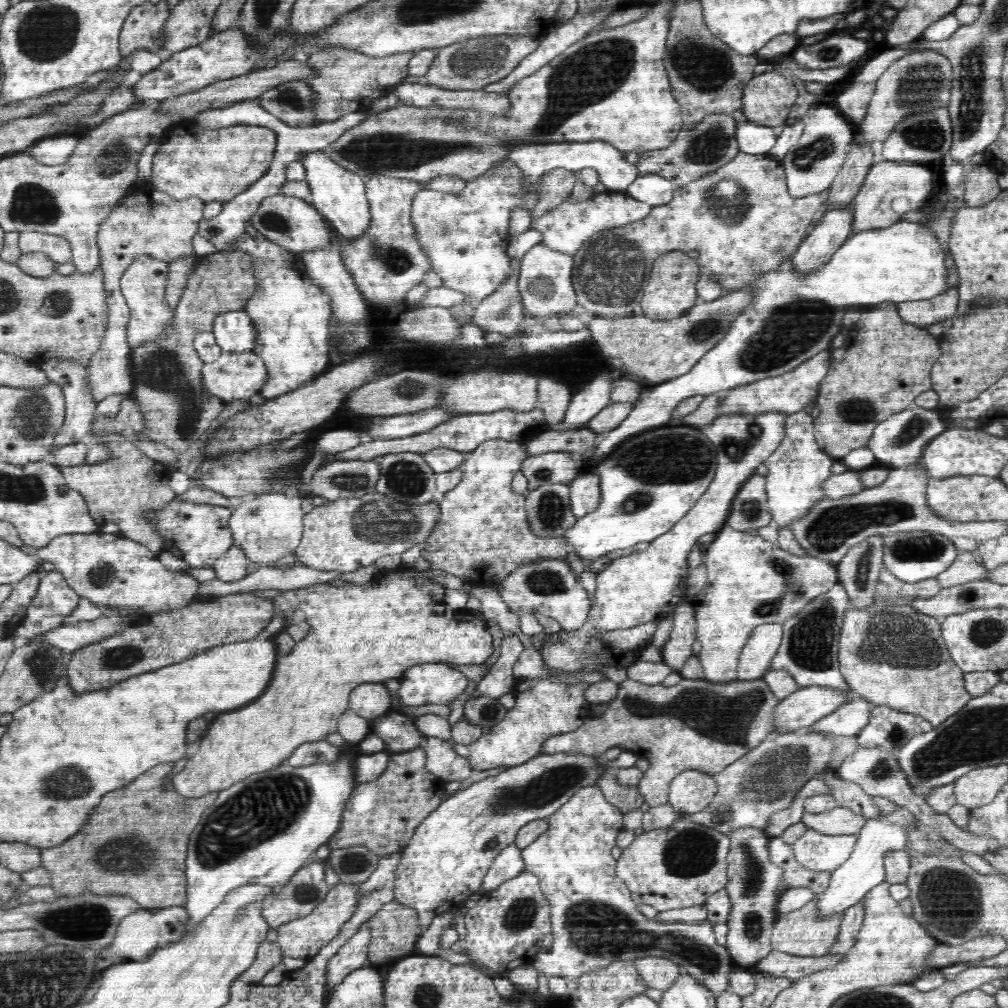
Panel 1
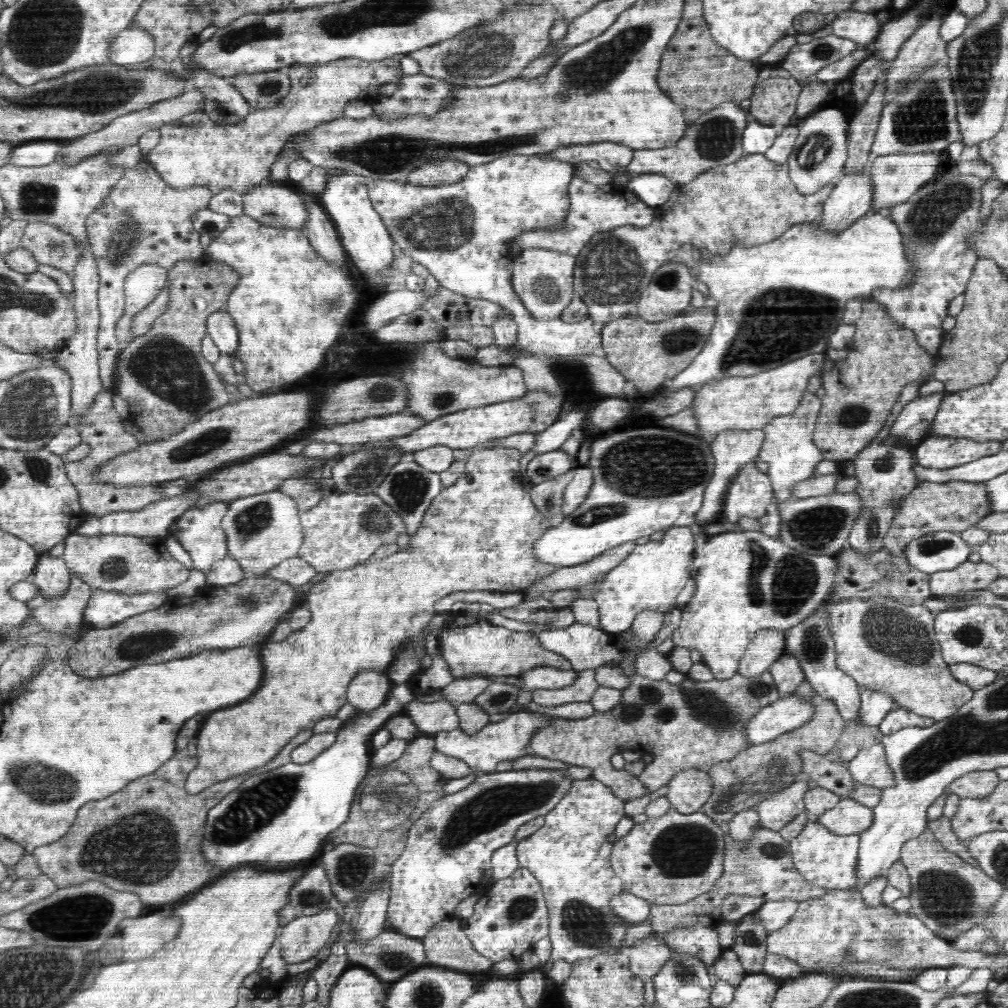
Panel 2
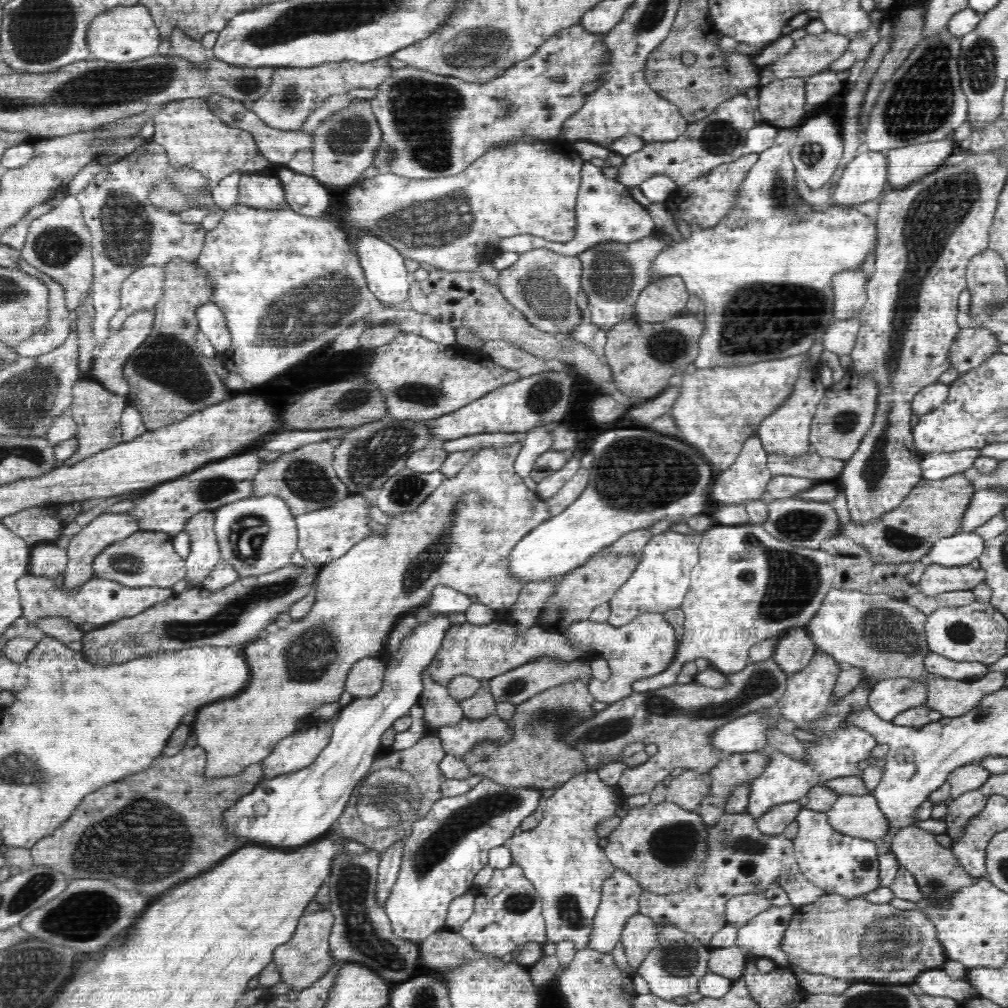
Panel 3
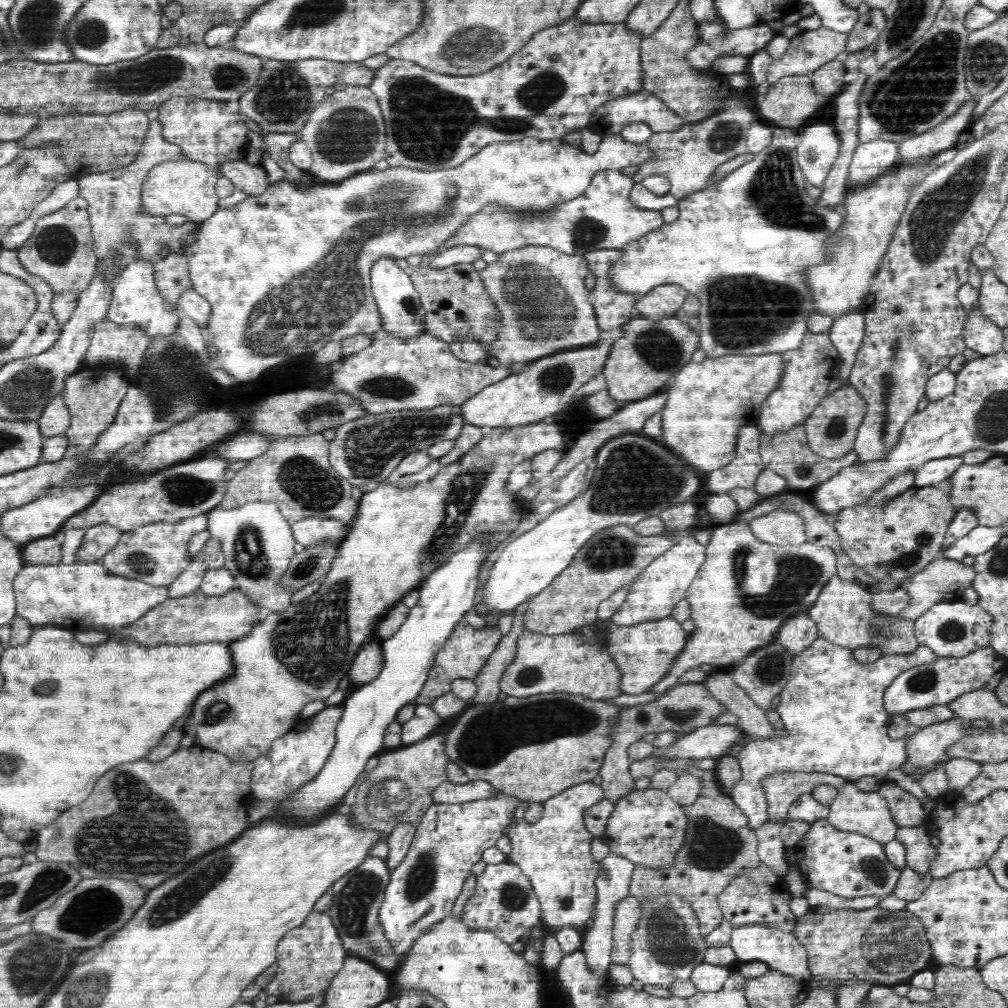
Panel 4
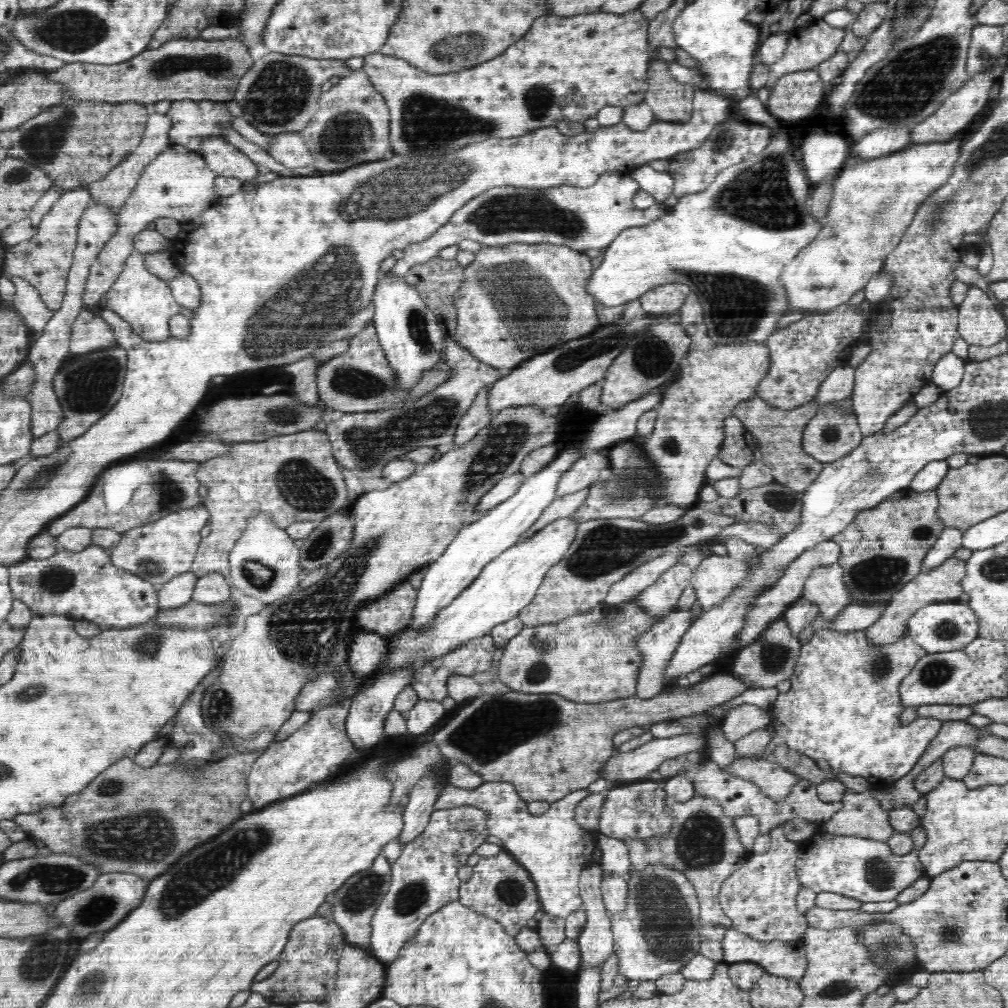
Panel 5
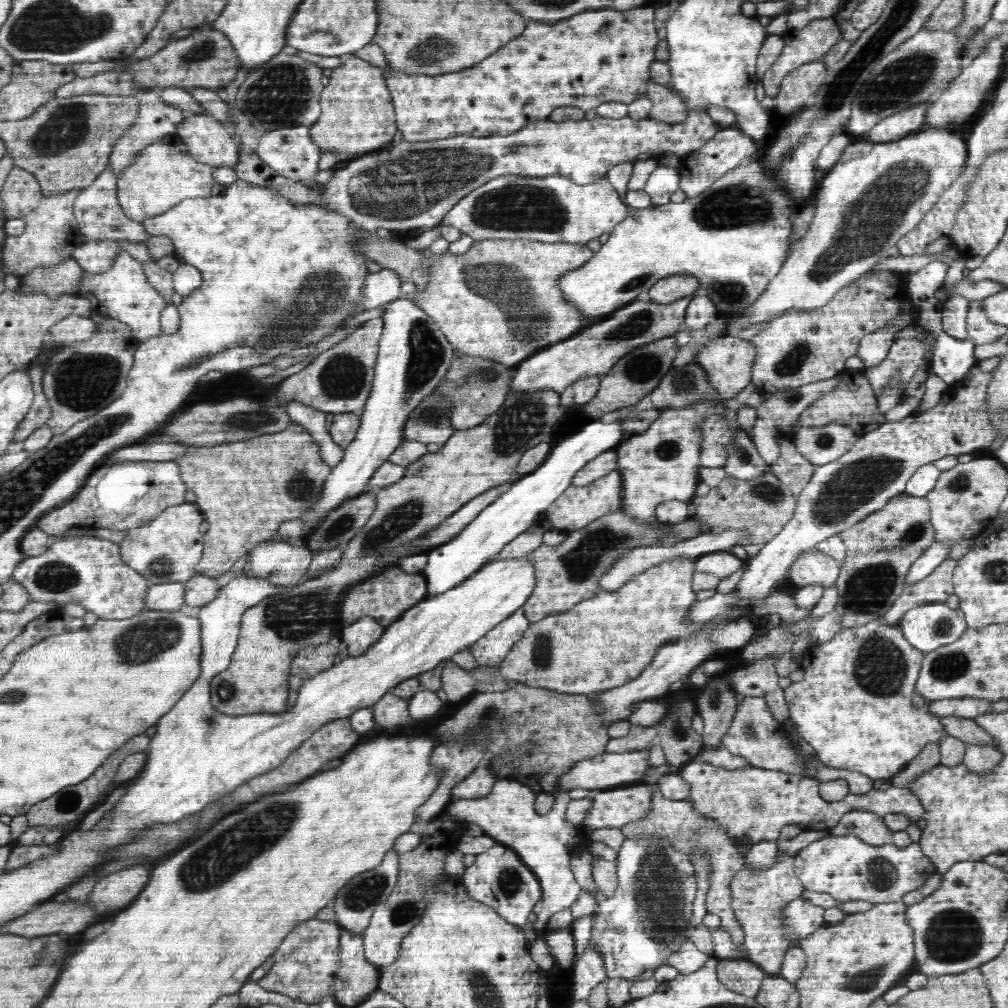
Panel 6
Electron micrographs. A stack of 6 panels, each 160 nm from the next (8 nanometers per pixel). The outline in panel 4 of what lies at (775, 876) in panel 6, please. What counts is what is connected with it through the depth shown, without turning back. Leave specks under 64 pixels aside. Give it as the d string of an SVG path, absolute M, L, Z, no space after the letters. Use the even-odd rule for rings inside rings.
M777 772L767 777L764 784L768 804L768 820L789 820L792 804L804 794L811 794L821 785L836 789L850 783L848 780L820 772ZM760 866L746 870L740 878L730 882L719 896L719 904L724 919L737 927L743 924L764 923L772 928L792 931L798 917L790 912L791 894L783 878L776 876L769 866Z

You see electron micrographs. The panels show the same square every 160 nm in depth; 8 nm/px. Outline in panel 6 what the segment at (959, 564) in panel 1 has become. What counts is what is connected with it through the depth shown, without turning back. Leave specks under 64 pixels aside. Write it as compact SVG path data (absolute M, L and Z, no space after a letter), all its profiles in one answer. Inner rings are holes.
M948 558L926 578L916 584L904 586L902 594L895 598L890 610L881 618L881 623L899 626L900 620L908 610L924 603L948 600L949 596L955 594L953 575L956 568L957 561Z

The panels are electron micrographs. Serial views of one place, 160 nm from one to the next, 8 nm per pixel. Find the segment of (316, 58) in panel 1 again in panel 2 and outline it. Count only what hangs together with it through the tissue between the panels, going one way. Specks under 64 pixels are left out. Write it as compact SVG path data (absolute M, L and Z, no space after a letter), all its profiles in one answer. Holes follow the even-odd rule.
M402 56L381 61L348 57L326 64L292 65L287 70L291 90L278 106L252 109L242 122L233 125L216 124L204 110L182 116L158 128L161 139L147 153L147 160L163 181L176 190L205 186L214 195L226 188L244 195L264 182L288 138L344 117L344 108L350 100L370 97L381 85L398 84L404 75L401 60Z

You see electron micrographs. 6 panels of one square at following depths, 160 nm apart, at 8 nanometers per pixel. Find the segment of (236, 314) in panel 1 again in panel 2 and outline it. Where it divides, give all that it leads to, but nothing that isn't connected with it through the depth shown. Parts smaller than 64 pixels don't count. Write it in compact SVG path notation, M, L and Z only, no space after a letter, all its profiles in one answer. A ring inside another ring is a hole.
M225 310L210 314L207 321L207 335L222 354L231 355L238 351L240 344L238 328Z

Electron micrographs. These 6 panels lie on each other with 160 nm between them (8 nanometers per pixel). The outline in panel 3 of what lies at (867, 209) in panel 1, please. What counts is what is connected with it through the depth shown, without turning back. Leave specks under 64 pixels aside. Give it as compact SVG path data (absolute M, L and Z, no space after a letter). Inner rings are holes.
M953 135L944 140L914 144L885 152L887 158L887 189L902 190L926 174L936 172L956 150Z

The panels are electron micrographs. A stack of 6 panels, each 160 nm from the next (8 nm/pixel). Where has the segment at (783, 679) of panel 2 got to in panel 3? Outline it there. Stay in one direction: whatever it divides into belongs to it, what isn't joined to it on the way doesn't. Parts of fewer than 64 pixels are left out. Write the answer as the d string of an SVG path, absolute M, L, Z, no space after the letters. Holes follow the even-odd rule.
M805 627L787 630L777 640L773 659L787 678L804 670L818 648Z

